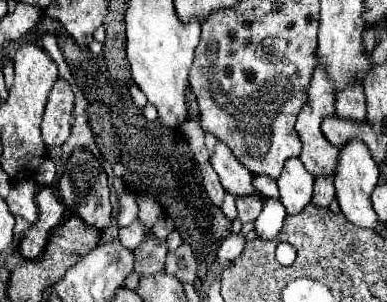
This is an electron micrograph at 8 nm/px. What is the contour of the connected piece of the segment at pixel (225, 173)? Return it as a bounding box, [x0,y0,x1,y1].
[211,142,267,200]

